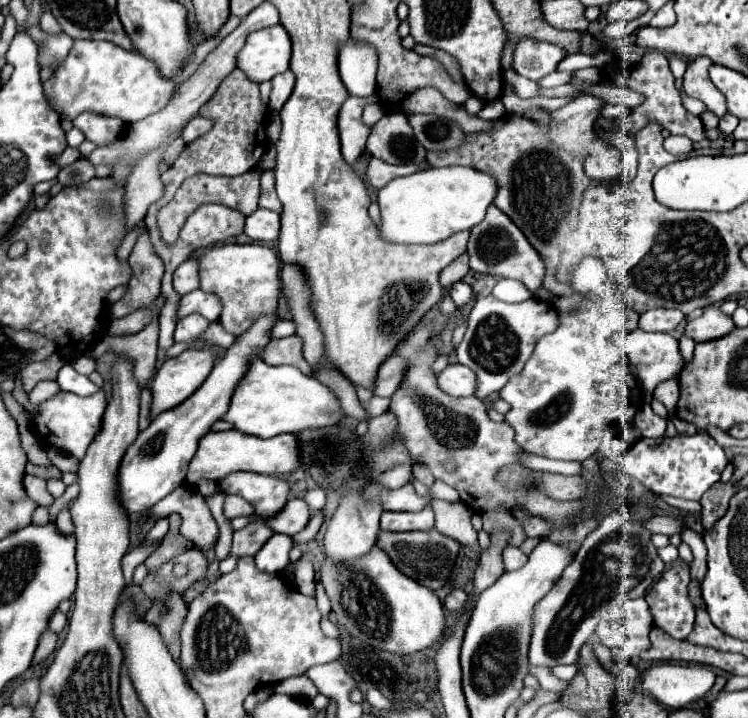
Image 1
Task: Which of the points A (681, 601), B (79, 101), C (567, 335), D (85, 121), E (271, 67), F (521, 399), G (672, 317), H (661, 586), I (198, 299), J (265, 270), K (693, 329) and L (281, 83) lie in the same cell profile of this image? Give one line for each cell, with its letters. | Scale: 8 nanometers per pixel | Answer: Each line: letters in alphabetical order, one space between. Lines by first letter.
A H
B
C F
D
E
G
I
J
K
L

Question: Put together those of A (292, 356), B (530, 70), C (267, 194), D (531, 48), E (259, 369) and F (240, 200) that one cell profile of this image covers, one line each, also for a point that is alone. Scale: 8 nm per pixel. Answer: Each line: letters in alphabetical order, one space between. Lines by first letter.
A
B D
C
E
F

